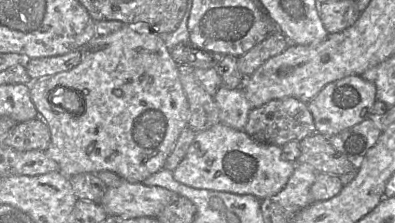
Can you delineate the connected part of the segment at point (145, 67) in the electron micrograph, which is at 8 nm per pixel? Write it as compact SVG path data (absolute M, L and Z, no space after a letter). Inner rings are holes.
M123 25L107 36L95 36L82 49L81 61L74 68L40 80L29 86L31 100L39 117L48 125L50 144L46 155L57 162L59 171L67 177L81 173L96 174L111 171L123 180L141 183L164 168L166 158L172 151L180 133L188 127L189 105L184 93L179 65L173 60L162 37L146 32L147 27ZM56 88L73 90L81 98L81 111L68 113L64 107L52 105L54 100L63 102L64 94L56 94Z

